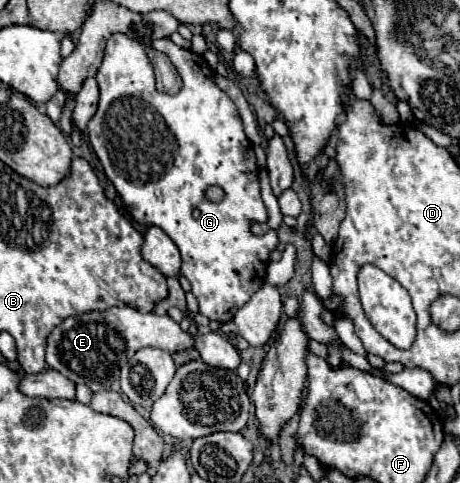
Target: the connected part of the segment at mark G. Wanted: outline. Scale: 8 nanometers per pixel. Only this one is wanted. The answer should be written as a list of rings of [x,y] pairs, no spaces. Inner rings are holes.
[[[113,34],[107,40],[105,56],[97,72],[101,100],[95,116],[87,124],[89,140],[107,178],[131,210],[131,216],[139,224],[155,224],[163,228],[179,246],[183,258],[181,274],[191,282],[191,292],[199,302],[199,312],[209,320],[229,322],[265,282],[269,254],[277,246],[277,232],[269,230],[265,236],[251,234],[251,222],[267,222],[267,210],[259,192],[255,152],[243,132],[237,106],[215,84],[209,66],[199,54],[179,48],[169,38],[155,40],[155,48],[165,52],[175,64],[183,78],[183,88],[177,94],[159,92],[143,46],[125,34]],[[209,186],[219,186],[225,196],[219,202],[207,200],[205,190]]]

